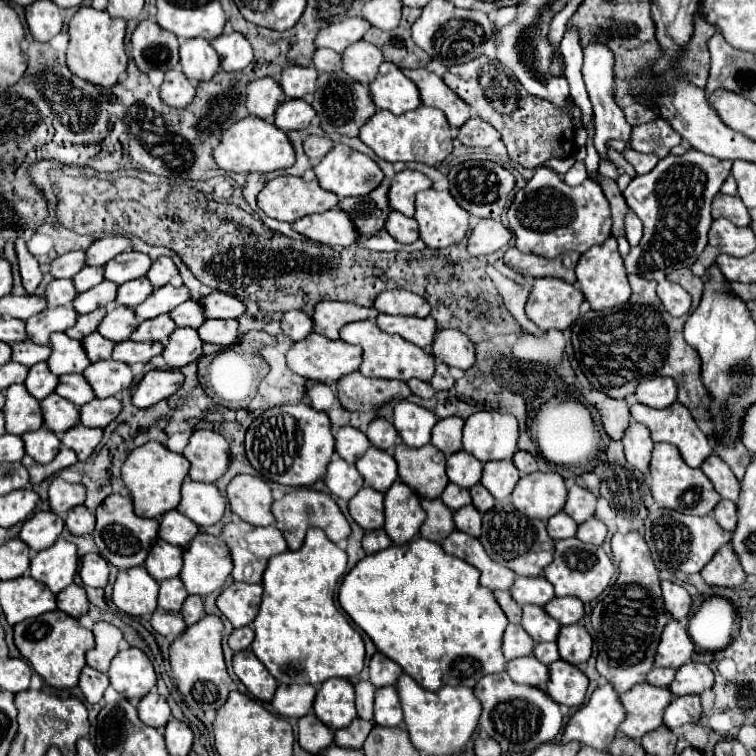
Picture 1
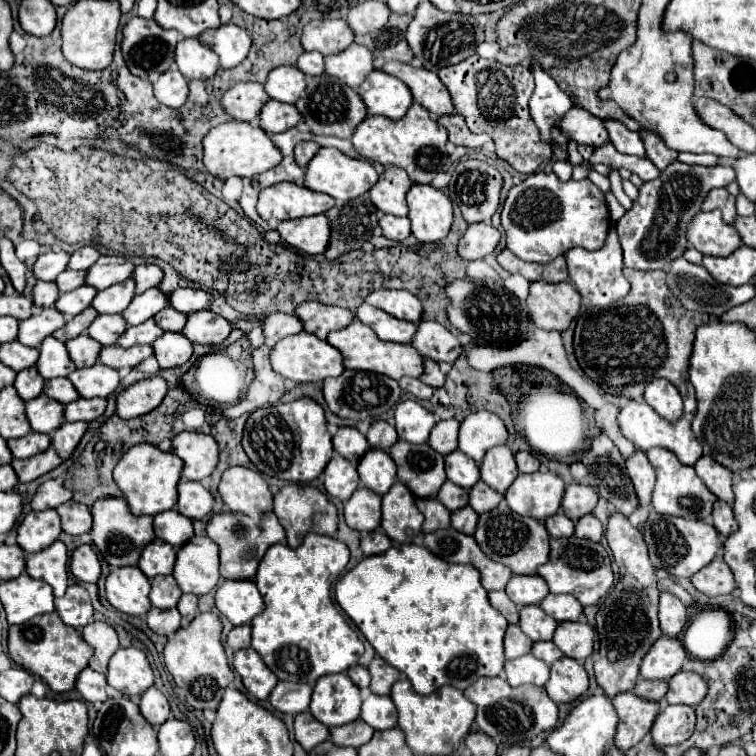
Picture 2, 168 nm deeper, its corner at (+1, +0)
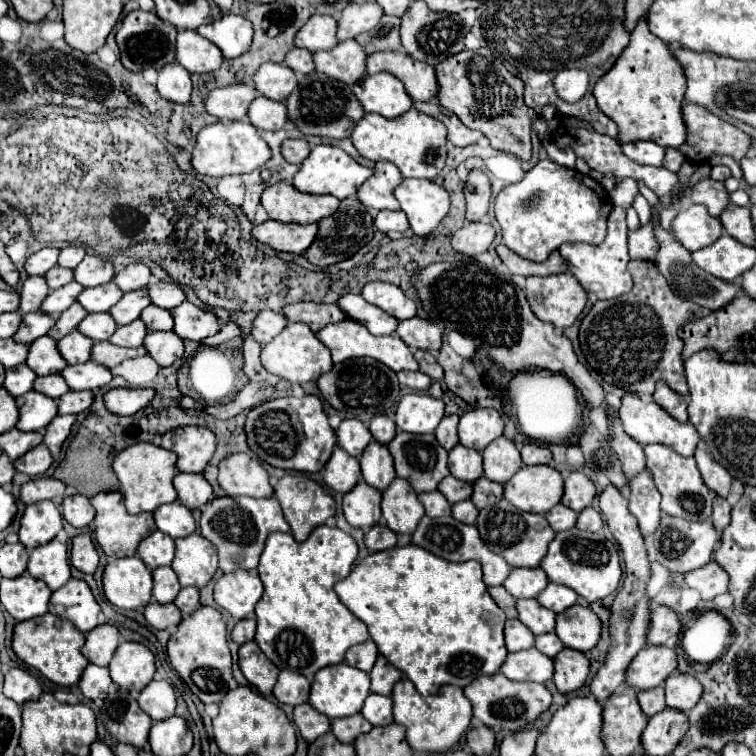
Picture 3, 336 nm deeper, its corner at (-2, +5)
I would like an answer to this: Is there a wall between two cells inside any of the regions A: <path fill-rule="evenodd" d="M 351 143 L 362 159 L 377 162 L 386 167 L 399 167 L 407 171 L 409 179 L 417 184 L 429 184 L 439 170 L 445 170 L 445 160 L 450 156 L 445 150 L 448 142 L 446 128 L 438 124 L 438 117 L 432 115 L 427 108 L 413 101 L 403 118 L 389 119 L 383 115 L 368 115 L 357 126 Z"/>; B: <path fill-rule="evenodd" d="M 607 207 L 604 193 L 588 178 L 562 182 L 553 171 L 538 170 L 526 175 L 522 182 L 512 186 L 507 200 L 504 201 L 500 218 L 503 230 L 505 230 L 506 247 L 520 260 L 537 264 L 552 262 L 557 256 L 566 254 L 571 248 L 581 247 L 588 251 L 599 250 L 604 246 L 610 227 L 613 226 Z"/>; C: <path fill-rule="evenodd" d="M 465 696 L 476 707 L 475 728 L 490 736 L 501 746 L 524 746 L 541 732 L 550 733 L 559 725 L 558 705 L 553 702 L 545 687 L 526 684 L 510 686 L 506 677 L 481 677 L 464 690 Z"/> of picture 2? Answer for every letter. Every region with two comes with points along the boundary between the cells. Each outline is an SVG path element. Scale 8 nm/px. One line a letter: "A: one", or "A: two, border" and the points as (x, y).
A: one
B: one
C: one

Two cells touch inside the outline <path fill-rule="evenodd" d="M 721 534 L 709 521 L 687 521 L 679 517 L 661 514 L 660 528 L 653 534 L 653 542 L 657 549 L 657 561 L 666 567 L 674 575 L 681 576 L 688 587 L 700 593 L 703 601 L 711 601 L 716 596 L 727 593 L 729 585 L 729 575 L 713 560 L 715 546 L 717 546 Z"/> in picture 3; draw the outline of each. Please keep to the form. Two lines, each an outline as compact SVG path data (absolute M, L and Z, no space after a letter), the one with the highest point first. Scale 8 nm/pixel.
M661 514L660 528L657 528L656 533L653 534L658 563L676 576L677 573L678 576L682 576L693 569L700 569L713 560L715 546L720 539L721 534L718 534L712 526L711 520L687 521L687 519L663 514Z
M714 560L700 569L683 574L681 579L686 581L683 583L684 587L698 591L703 601L711 601L728 591L729 575Z

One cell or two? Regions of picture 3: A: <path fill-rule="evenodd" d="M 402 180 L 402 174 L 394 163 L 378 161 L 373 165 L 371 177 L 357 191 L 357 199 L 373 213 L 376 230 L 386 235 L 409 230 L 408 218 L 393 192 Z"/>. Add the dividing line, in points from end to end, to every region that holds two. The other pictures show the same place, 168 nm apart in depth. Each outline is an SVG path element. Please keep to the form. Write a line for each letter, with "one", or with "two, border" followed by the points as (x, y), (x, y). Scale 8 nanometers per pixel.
A: two, border (400, 210), (380, 209), (373, 213)

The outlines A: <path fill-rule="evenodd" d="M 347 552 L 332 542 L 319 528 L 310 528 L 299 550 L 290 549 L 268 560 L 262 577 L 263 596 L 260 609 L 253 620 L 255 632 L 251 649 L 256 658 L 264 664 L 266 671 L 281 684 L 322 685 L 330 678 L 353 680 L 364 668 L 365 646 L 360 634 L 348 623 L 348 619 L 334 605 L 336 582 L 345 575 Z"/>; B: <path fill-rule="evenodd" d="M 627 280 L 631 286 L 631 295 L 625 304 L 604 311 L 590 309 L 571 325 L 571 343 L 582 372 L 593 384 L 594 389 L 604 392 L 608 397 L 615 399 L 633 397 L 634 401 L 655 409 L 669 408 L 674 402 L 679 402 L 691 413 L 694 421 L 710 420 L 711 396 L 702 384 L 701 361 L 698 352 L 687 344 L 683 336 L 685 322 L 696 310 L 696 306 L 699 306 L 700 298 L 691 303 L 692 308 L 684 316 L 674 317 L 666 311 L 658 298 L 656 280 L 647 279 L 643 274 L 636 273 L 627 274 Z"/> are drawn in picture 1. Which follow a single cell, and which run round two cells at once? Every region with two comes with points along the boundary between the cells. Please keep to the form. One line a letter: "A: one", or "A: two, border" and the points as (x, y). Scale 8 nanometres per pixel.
A: one
B: two, border (633, 397), (635, 388), (644, 379), (669, 376), (676, 385), (677, 401)

